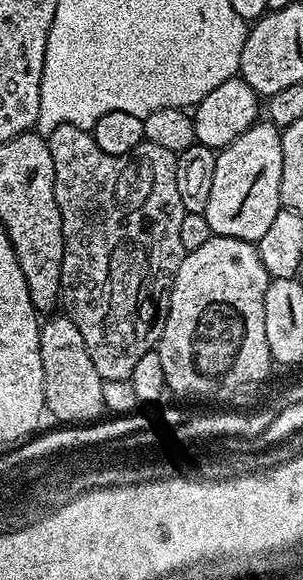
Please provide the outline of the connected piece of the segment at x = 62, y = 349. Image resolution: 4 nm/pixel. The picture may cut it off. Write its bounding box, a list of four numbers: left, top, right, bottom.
[40,312,106,424]

